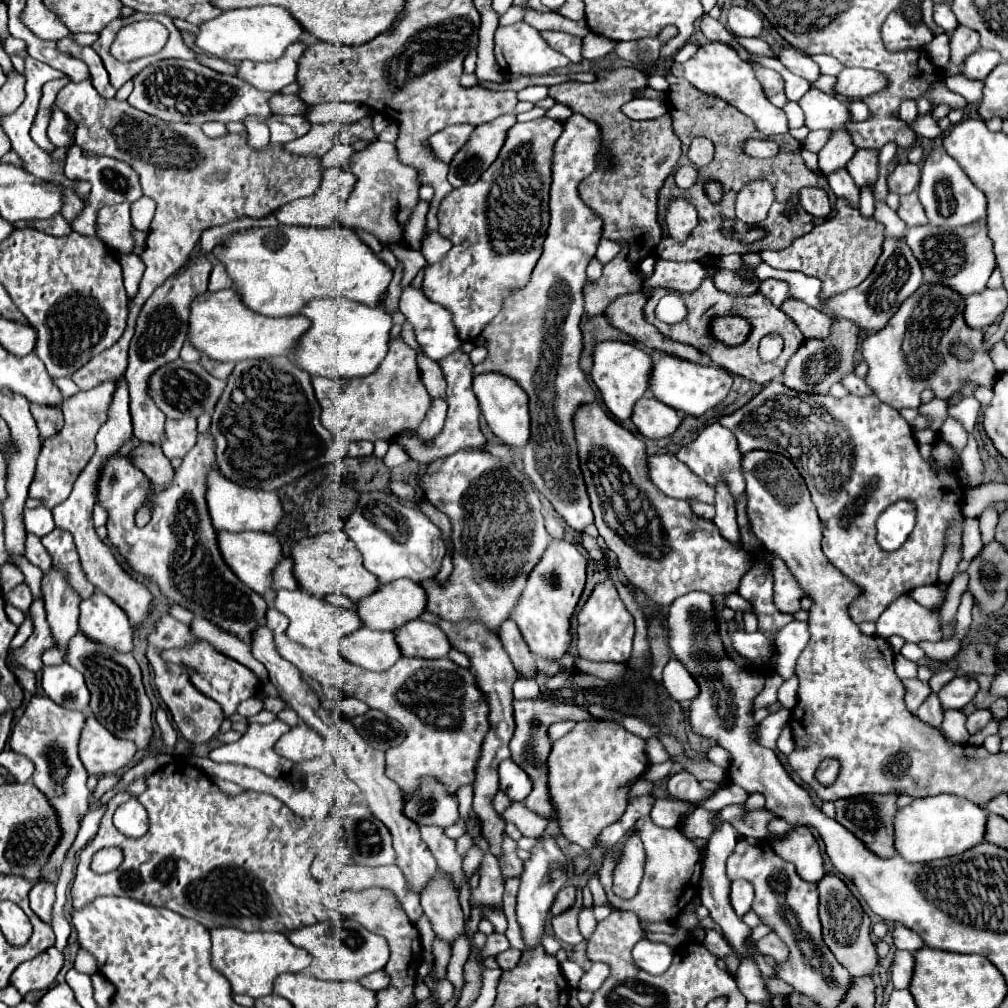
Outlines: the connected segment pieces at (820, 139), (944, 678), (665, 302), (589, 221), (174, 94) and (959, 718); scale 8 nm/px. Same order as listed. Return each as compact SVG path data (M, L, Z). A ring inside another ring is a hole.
M813 130L807 135L806 141L804 142L804 148L813 153L818 153L820 148L824 147L824 144L830 140L832 131L830 130Z
M940 670L940 672L936 672L932 678L930 678L930 688L932 688L932 692L938 692L944 684L948 684L952 678L954 678L956 674L952 672L952 670Z
M668 293L659 301L655 313L658 319L675 324L684 320L688 312L681 296Z
M572 114L564 122L564 132L558 138L554 146L554 166L552 166L552 186L550 186L550 228L544 240L544 252L532 272L532 278L522 290L512 290L508 298L502 302L502 310L484 326L480 332L480 338L484 340L484 346L488 350L488 356L482 364L474 366L474 374L482 372L498 372L508 378L514 378L522 390L530 398L530 440L522 448L522 460L524 460L524 472L530 476L534 486L544 494L554 510L566 520L570 528L576 532L582 532L586 526L594 524L594 514L590 508L588 490L584 484L584 476L580 470L580 458L578 458L578 446L574 438L574 416L578 406L592 404L596 400L596 394L586 380L584 372L578 366L578 358L582 352L582 332L578 328L580 316L584 312L584 300L582 300L582 288L586 280L586 266L594 258L598 242L602 238L602 220L580 200L578 196L578 184L588 174L596 170L596 160L602 156L600 148L600 128L594 122L588 122L580 114Z
M160 60L150 66L146 66L140 74L134 76L134 90L128 96L128 104L136 110L142 110L146 114L152 114L166 122L190 122L190 124L204 124L210 120L218 122L242 122L248 114L264 116L268 118L270 126L270 142L274 144L286 144L290 140L296 140L304 136L310 128L310 122L302 116L278 116L272 114L268 100L274 92L256 90L254 86L248 86L248 82L240 82L240 78L218 74L200 62L188 62L188 60Z
M946 710L942 732L950 742L962 742L966 744L970 734L966 730L966 714L962 710Z

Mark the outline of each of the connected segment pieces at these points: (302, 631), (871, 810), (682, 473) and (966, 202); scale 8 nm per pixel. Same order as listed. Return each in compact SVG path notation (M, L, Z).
M278 590L274 600L270 602L270 606L276 606L276 610L280 610L280 614L284 614L290 620L288 630L286 630L288 638L292 642L298 642L298 644L306 646L306 648L318 648L324 642L336 644L342 636L348 636L348 634L352 634L354 630L358 630L362 626L356 612L334 606L324 598L310 596L302 590L292 590L292 592L290 590Z
M854 796L854 798L842 798L836 800L836 820L846 826L850 832L854 832L874 854L882 858L892 858L896 854L894 850L894 838L892 838L892 818L896 814L896 796Z
M658 454L648 458L650 478L652 482L670 498L686 500L686 502L708 502L714 504L714 488L704 486L688 466L684 466L672 454Z
M936 142L926 156L924 168L922 168L922 180L918 184L918 198L926 210L926 216L932 226L966 226L978 220L986 220L988 216L988 200L978 190L970 178L956 166L956 162L946 154L946 150Z

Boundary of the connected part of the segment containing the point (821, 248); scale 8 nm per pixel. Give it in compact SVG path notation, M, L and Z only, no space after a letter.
M842 198L836 202L836 210L838 210L836 216L816 226L810 234L798 238L786 250L744 254L742 257L746 267L754 269L763 260L775 269L800 270L806 276L820 278L824 282L826 292L841 292L856 288L870 276L880 258L880 250L886 238L884 224L880 224L874 216L870 218L862 216L858 208L848 206L848 202L844 202Z

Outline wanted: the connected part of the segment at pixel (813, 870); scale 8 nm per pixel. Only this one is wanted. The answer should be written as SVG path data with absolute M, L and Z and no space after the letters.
M796 828L786 840L772 842L772 846L780 858L796 866L802 880L820 882L824 878L820 848L810 828Z

